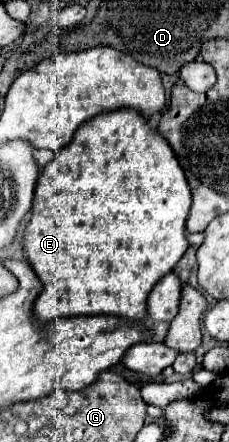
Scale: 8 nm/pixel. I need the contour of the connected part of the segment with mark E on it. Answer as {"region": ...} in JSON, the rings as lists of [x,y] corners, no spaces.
{"region":[[[117,109],[109,113],[101,113],[89,121],[85,121],[77,133],[73,135],[73,141],[61,149],[55,159],[43,169],[41,177],[37,179],[35,197],[33,197],[33,209],[31,209],[31,223],[25,231],[25,255],[37,277],[43,281],[43,291],[35,301],[35,317],[41,323],[51,321],[53,317],[77,317],[77,315],[119,315],[129,317],[135,321],[141,321],[147,315],[147,297],[153,289],[153,285],[167,273],[173,271],[175,263],[183,257],[183,253],[189,247],[185,221],[191,207],[191,191],[187,185],[187,179],[183,175],[183,169],[179,167],[179,161],[175,157],[175,151],[169,147],[167,139],[157,133],[153,127],[149,127],[149,119],[145,119],[135,109]]]}

